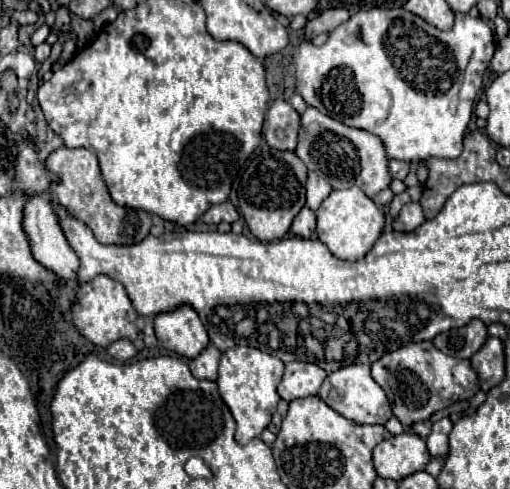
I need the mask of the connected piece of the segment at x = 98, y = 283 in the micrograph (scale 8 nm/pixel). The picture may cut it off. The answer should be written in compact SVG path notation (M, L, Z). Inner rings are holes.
M98 275L92 281L80 283L76 295L78 295L78 301L72 307L72 321L88 341L92 341L98 347L108 347L118 339L134 341L138 337L138 333L140 333L140 327L136 325L138 313L132 307L130 299L126 295L126 289L120 281L116 281L108 275Z

